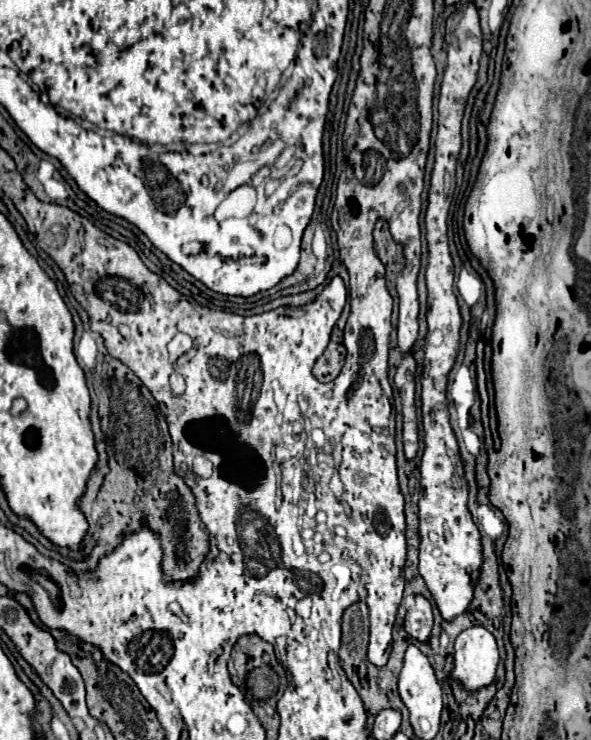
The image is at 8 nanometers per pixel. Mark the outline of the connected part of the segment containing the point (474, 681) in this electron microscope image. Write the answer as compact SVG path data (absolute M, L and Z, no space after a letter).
M482 625L464 629L454 643L454 667L449 675L450 680L457 680L466 691L479 691L494 682L499 662L499 651L494 635Z

